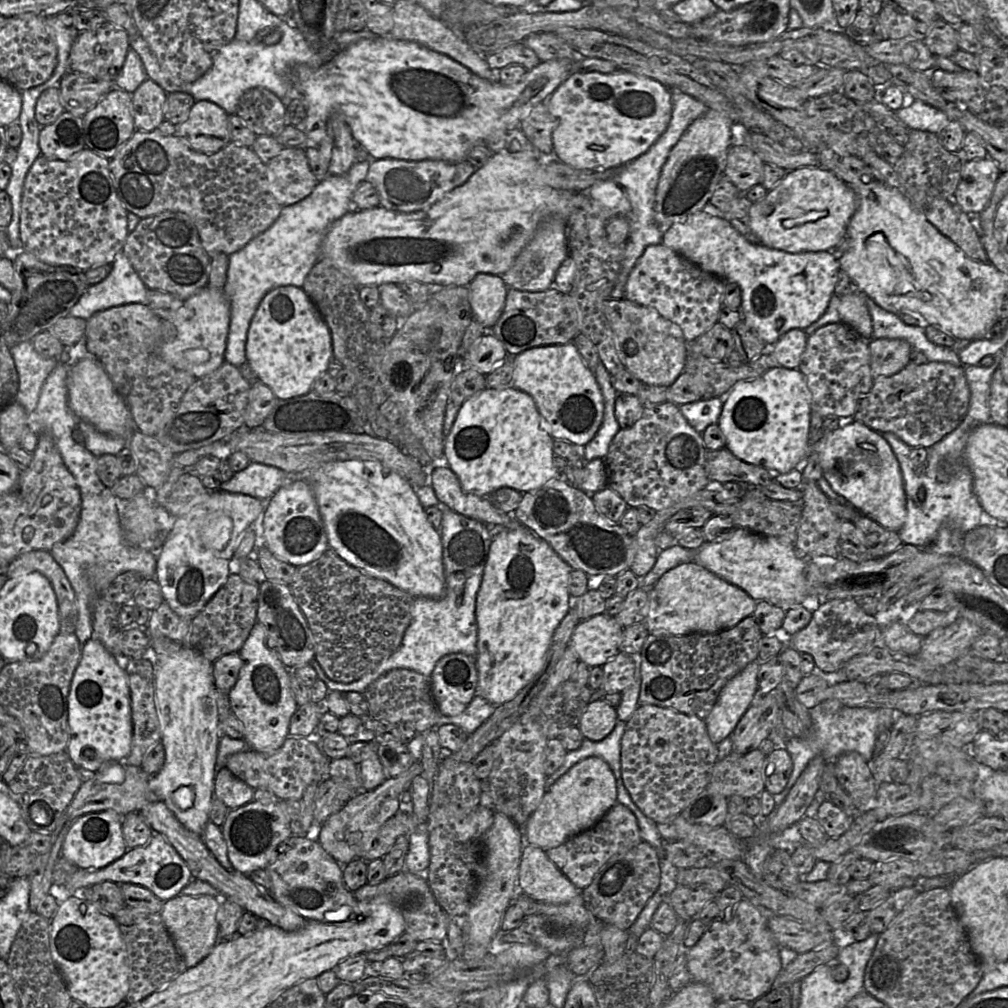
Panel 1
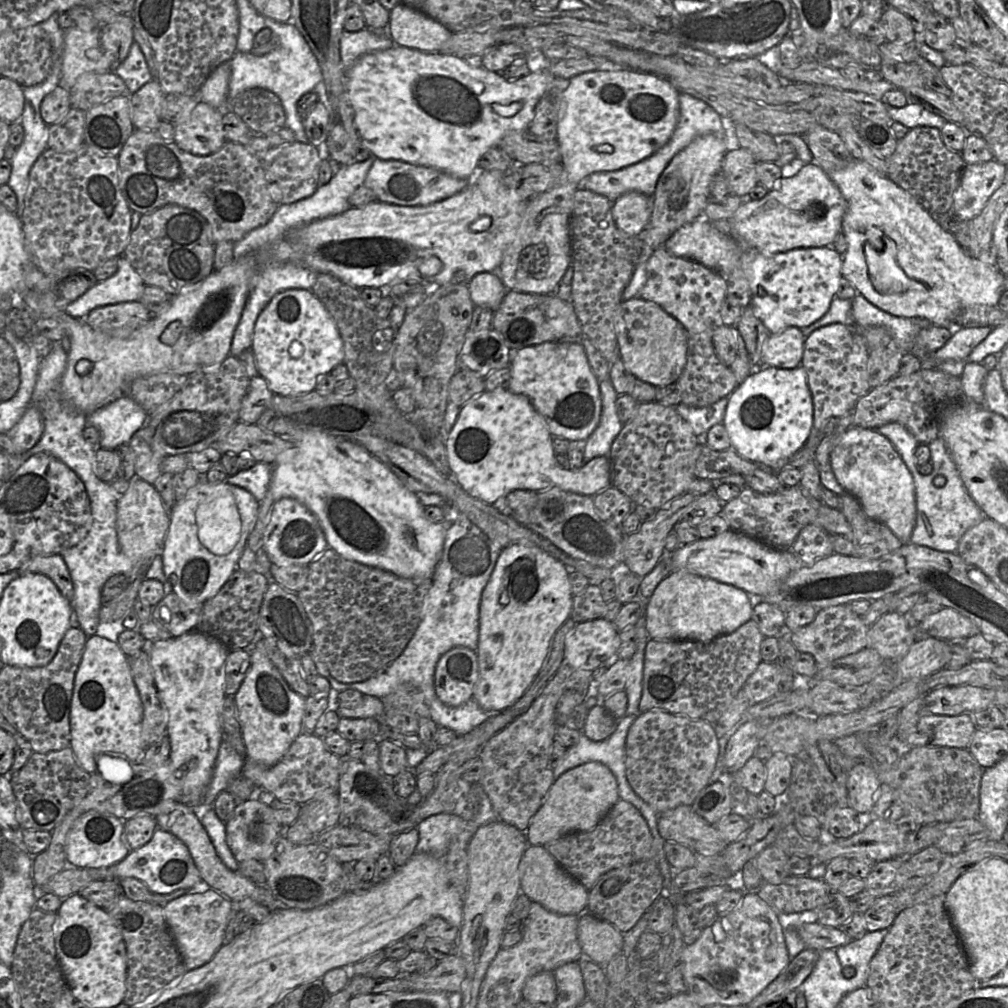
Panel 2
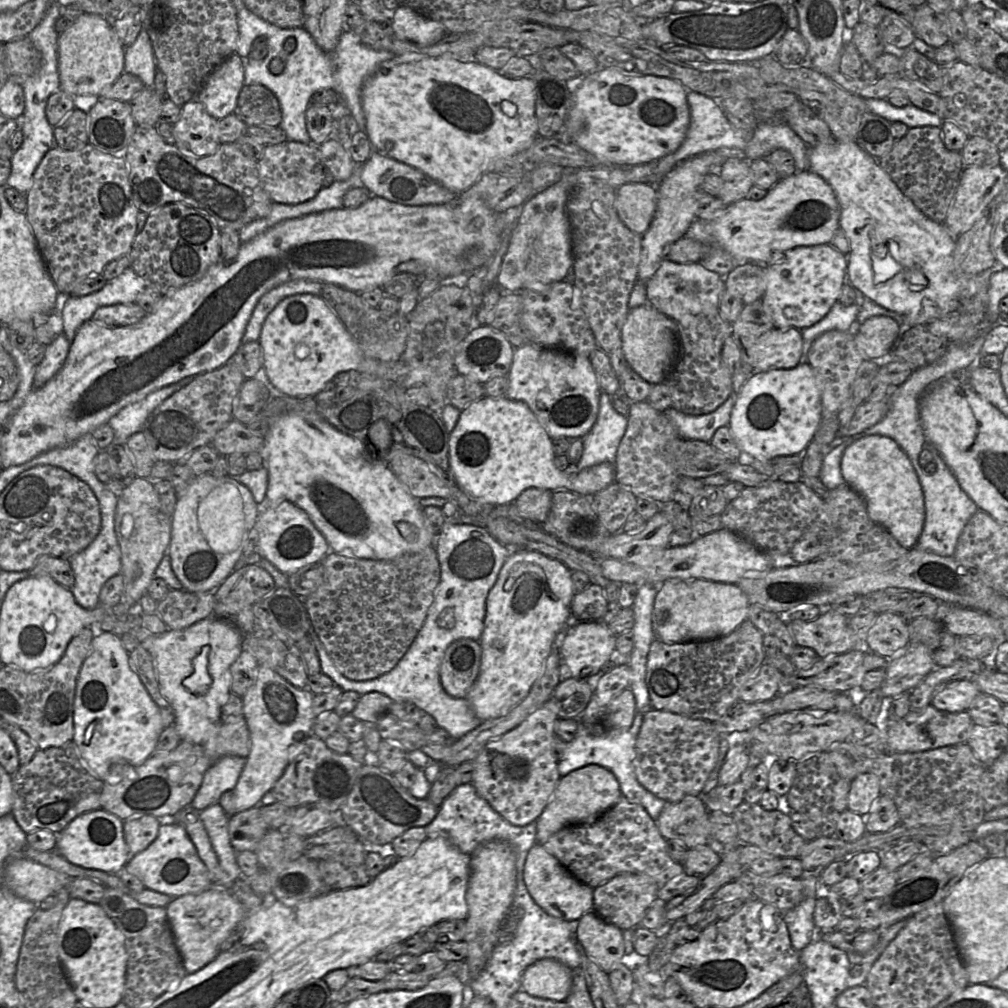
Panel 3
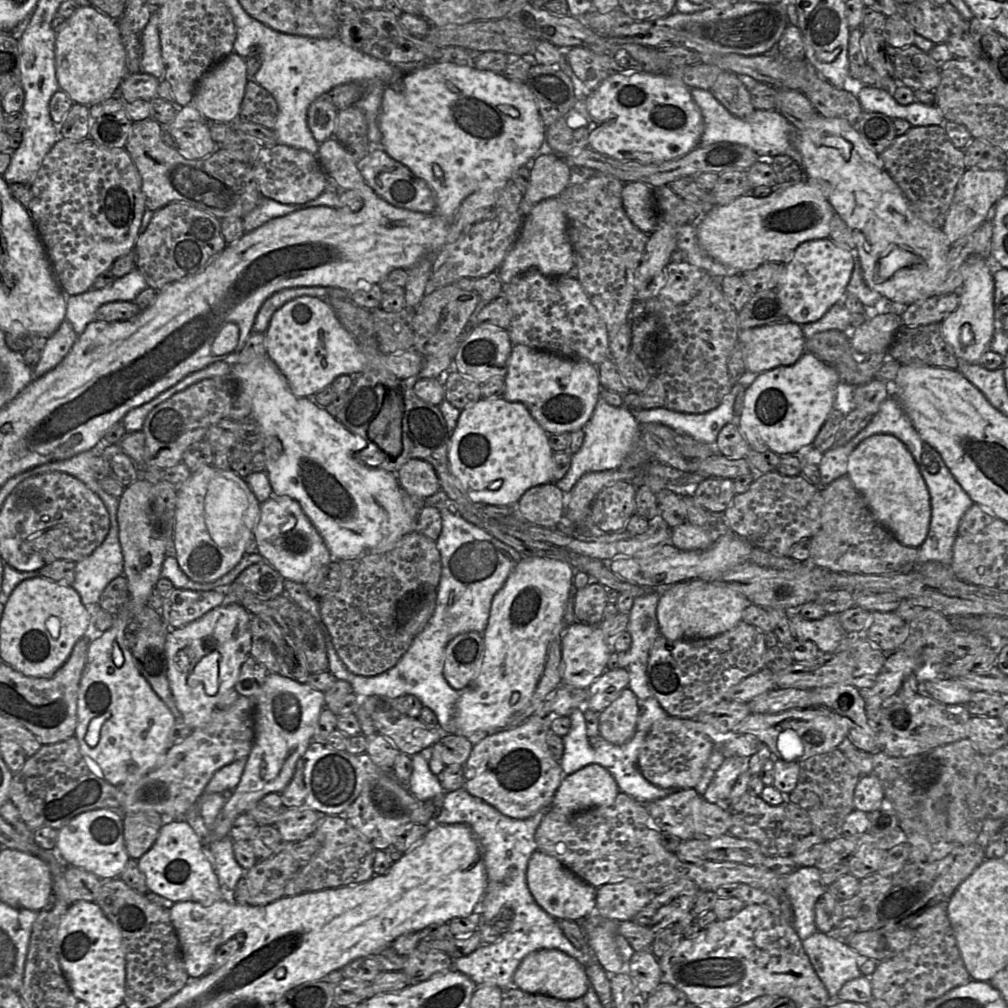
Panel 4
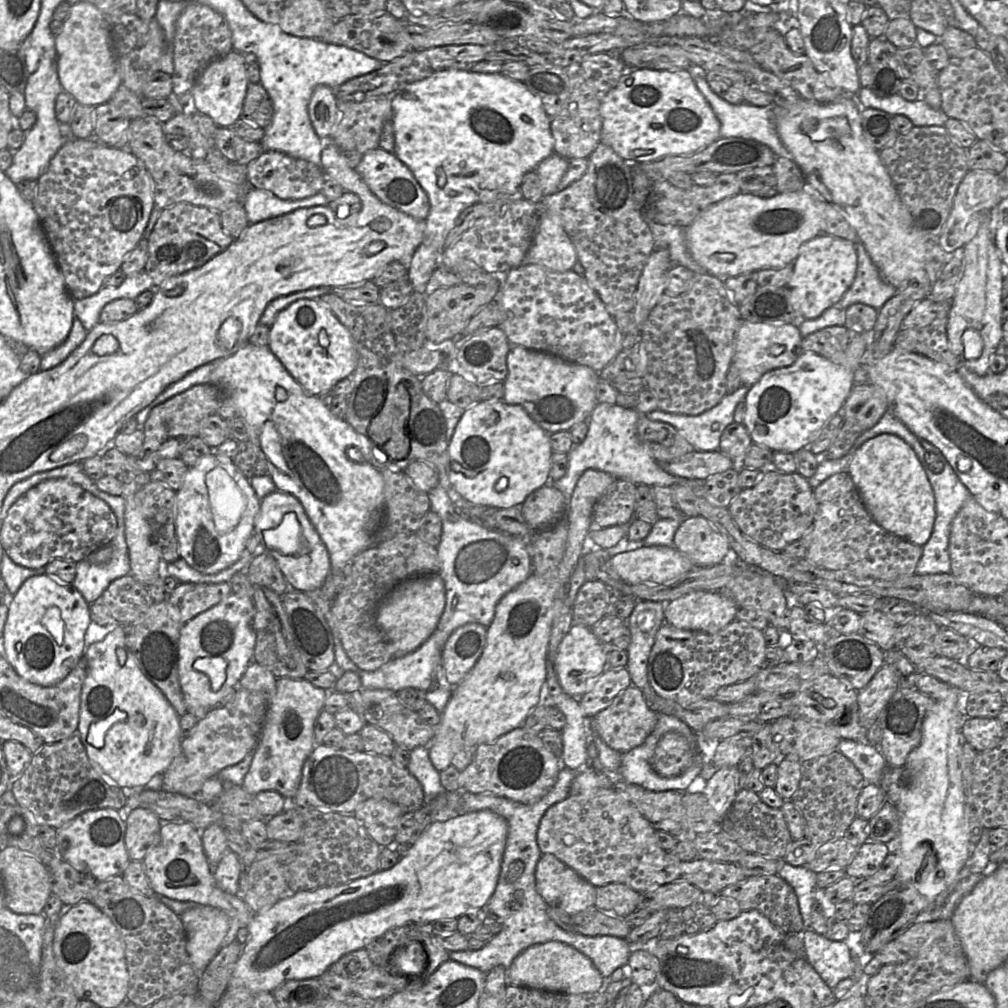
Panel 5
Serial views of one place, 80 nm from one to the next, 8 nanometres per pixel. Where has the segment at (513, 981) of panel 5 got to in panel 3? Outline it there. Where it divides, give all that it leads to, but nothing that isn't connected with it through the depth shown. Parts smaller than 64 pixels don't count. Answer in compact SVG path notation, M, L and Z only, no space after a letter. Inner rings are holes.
M540 959L524 971L522 990L534 997L566 1001L572 986L571 970L557 960Z

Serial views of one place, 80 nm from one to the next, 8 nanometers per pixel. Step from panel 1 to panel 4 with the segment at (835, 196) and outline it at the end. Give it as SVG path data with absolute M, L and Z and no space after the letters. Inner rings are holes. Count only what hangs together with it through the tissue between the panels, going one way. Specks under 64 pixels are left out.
M805 179L786 187L773 187L772 193L766 197L745 194L726 205L714 206L696 224L697 238L708 255L739 274L765 263L786 264L799 244L829 237L830 220L834 213L823 190L814 181Z

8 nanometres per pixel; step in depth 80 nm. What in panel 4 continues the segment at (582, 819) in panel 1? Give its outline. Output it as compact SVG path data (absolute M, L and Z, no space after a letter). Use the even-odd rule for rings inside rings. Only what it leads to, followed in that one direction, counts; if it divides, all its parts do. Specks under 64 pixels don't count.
M589 764L565 776L554 794L549 809L573 814L612 804L619 793L612 775L599 764Z

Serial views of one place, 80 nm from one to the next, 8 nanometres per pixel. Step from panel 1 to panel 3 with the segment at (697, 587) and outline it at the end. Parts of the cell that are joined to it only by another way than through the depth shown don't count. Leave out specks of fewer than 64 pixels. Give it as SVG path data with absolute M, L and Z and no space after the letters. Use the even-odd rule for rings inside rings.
M668 579L657 592L653 605L655 640L686 643L726 636L747 620L749 606L746 594L735 584L705 579Z

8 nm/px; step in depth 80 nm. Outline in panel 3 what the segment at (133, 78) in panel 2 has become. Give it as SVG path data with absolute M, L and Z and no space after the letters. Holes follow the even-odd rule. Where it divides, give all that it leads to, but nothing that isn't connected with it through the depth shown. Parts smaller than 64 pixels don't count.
M141 29L135 41L125 49L124 72L139 77L146 87L154 86L156 58L148 33Z

